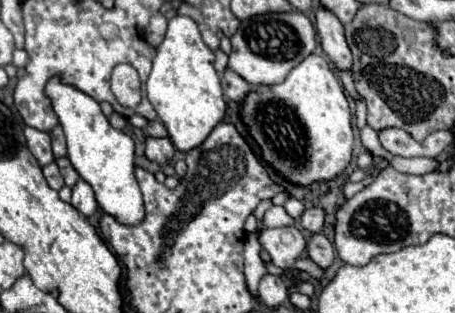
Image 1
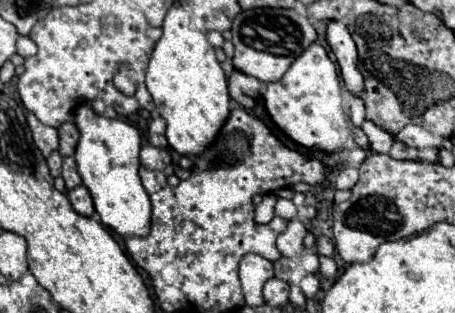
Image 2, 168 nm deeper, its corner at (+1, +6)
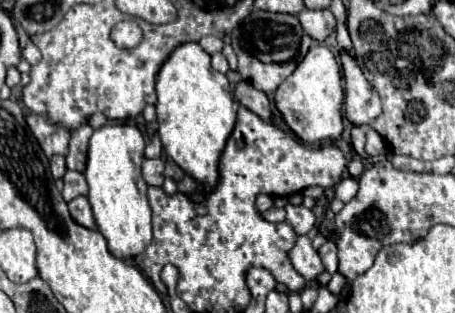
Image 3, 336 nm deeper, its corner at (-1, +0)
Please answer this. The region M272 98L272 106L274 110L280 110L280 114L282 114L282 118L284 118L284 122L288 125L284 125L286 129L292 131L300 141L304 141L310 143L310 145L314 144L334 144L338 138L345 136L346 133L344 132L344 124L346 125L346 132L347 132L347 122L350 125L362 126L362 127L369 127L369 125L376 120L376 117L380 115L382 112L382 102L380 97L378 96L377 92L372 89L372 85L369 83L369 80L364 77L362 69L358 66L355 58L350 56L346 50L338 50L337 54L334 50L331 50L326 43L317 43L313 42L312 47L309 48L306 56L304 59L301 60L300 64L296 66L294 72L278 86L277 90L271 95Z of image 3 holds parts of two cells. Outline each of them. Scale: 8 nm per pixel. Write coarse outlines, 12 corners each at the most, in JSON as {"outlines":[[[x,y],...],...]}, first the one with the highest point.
{"outlines":[[[313,42],[271,95],[300,141],[345,136],[340,61]],[[346,50],[337,56],[345,87],[344,119],[369,127],[380,97]]]}

